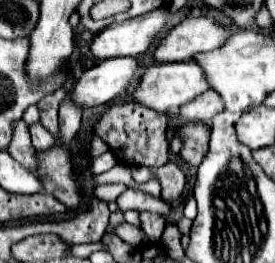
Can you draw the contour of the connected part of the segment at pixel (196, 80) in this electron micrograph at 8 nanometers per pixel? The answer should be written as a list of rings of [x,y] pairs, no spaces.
[[[194,60],[170,62],[170,64],[156,64],[156,66],[146,68],[146,72],[142,76],[142,82],[138,84],[138,88],[134,92],[134,98],[136,98],[136,102],[140,102],[140,104],[144,104],[144,106],[148,106],[156,112],[168,114],[168,112],[180,108],[180,104],[192,102],[194,98],[202,96],[208,88],[210,86],[208,86],[206,74],[198,66],[198,62],[194,62]]]

